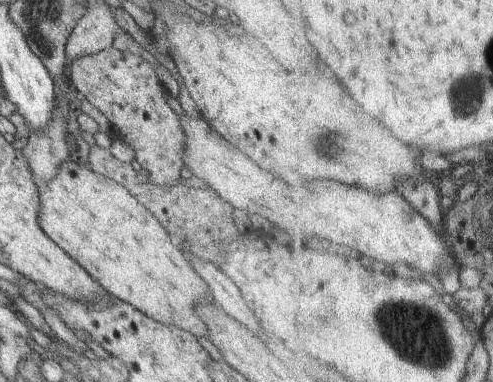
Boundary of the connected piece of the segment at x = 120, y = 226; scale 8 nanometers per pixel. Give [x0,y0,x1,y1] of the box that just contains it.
[37,157,209,336]

